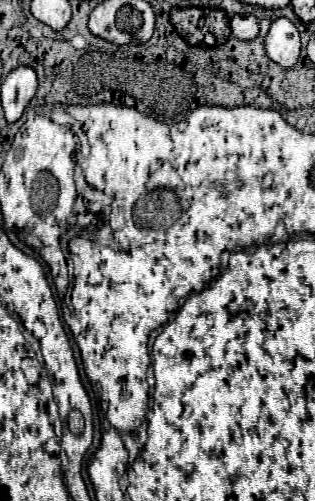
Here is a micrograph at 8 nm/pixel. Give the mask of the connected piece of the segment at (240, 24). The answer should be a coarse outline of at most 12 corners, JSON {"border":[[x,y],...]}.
{"border":[[255,16],[231,18],[231,32],[239,40],[255,40]]}

